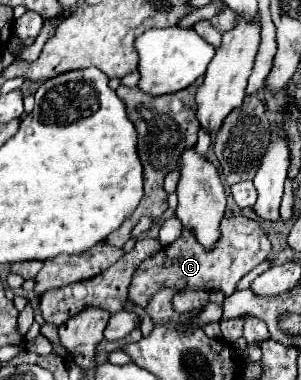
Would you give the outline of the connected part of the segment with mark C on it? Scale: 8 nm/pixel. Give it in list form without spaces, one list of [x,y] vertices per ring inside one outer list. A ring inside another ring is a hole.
[[[234,215],[234,217],[224,217],[220,223],[220,243],[216,243],[218,247],[212,251],[204,251],[196,239],[192,239],[192,235],[182,235],[180,239],[176,239],[172,245],[164,247],[162,251],[158,251],[154,257],[144,259],[144,263],[136,269],[136,275],[132,277],[132,283],[128,287],[128,297],[138,303],[140,307],[146,307],[148,299],[152,299],[152,295],[160,289],[160,287],[176,287],[176,291],[182,289],[220,289],[228,295],[232,295],[236,291],[236,283],[256,265],[260,265],[272,245],[266,237],[266,233],[262,231],[260,223],[244,217],[244,215]]]

